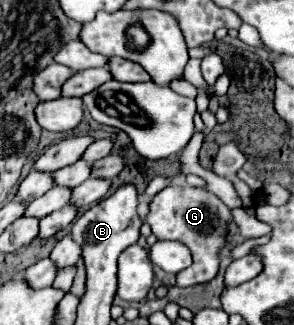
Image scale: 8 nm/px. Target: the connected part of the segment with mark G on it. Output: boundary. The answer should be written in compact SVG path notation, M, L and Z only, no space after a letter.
M168 186L152 198L146 222L150 224L154 236L158 240L184 242L190 248L192 258L194 258L194 264L190 268L184 268L184 272L176 276L178 286L194 286L194 284L210 282L216 276L218 264L220 264L218 252L224 246L226 224L230 218L232 218L230 208L214 194L206 192L204 188Z

